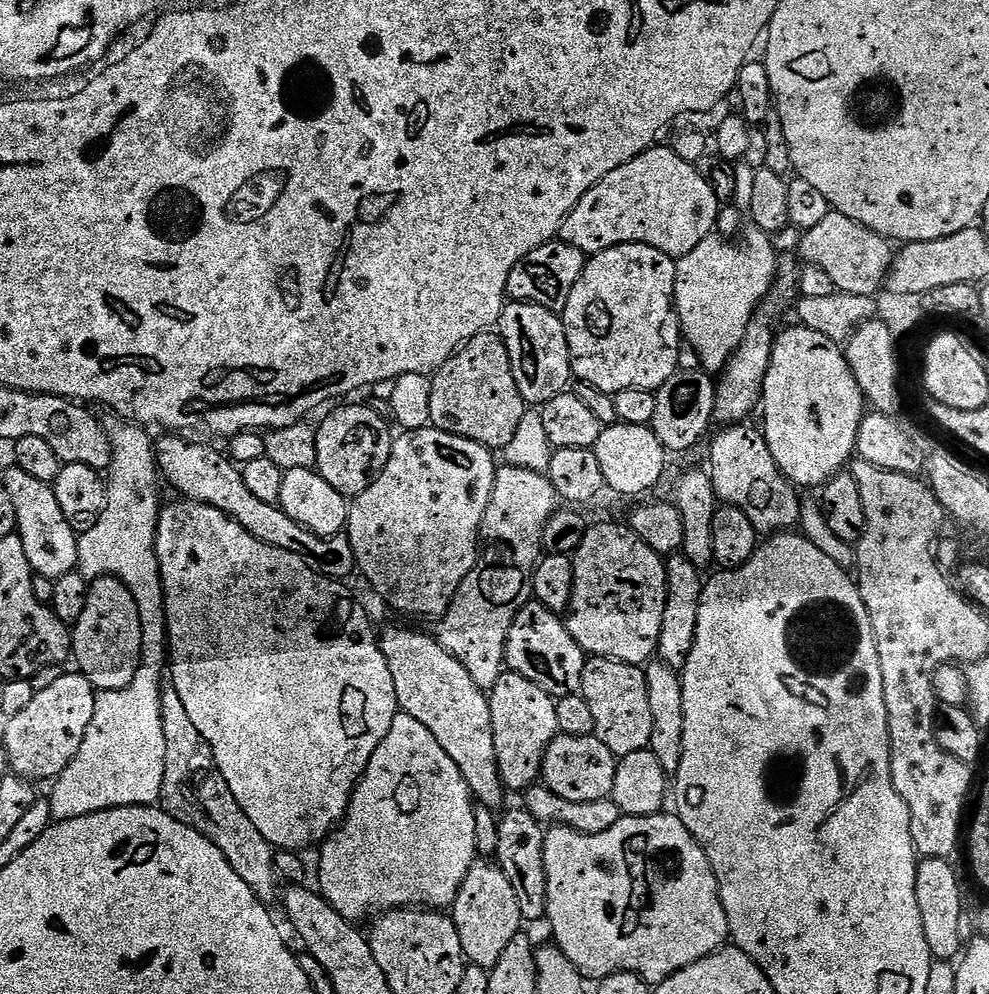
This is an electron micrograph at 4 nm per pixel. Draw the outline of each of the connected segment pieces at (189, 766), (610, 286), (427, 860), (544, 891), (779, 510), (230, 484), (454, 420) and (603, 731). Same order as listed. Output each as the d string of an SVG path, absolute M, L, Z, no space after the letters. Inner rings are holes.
M168 682L161 687L160 693L162 694L162 734L166 734L166 774L162 782L160 804L174 819L198 830L198 834L210 838L210 842L214 842L214 846L218 846L218 850L226 854L226 862L234 866L234 874L238 874L238 878L242 878L242 882L246 882L246 886L250 886L250 890L254 890L257 898L268 907L270 922L274 922L274 930L278 930L282 942L286 942L286 946L296 957L303 957L306 953L306 942L302 942L302 934L294 930L294 922L290 922L290 914L286 914L284 907L277 906L282 900L282 888L281 885L276 885L276 880L278 881L276 852L272 845L266 842L266 838L258 834L254 822L246 818L246 810L238 806L238 798L230 794L230 786L226 786L226 778L222 778L216 765L214 750L210 742L206 742L206 738L198 734L194 722L190 722L190 714L186 714L186 706L182 706L182 698L178 698L178 690L174 690L174 686Z
M623 244L595 253L585 263L582 278L574 282L562 313L573 377L609 394L631 388L655 392L663 386L678 370L682 341L674 298L675 281L676 260L662 254L662 250L654 250L654 246Z
M397 711L390 731L386 738L382 738L382 746L378 746L372 763L366 766L352 799L354 811L350 820L356 825L351 822L339 825L319 849L320 892L328 905L338 910L342 918L353 922L367 921L368 912L381 914L395 908L451 909L466 874L478 859L477 809L472 791L466 786L466 778L462 778L462 770L454 766L454 758L442 750L438 738L434 738L418 718L410 718L410 714ZM428 756L437 756L444 763L440 772L428 772Z
M517 806L513 812L505 811L500 820L496 836L495 863L510 878L514 894L518 894L518 910L521 921L543 921L548 915L548 883L546 882L546 862L544 861L545 829L539 820L529 814L527 808Z
M741 422L733 424L720 430L716 436L716 441L712 444L712 468L710 475L712 485L716 491L717 501L721 505L732 504L738 510L750 518L750 522L755 526L760 534L780 534L785 530L792 530L800 523L800 509L802 507L801 493L797 485L793 484L783 470L774 462L774 454L770 454L770 446L766 442L763 431L759 427L751 428L751 423Z
M164 434L154 444L156 462L159 471L177 488L179 495L185 500L196 500L206 506L214 506L214 510L222 510L234 522L238 522L258 538L258 542L266 542L266 546L278 546L278 550L286 550L286 554L294 554L302 558L323 576L343 581L344 576L357 571L354 550L350 546L347 535L319 536L294 522L290 514L281 510L279 504L261 502L246 486L244 473L223 451L211 448L208 444L188 445L184 438L176 434Z
M495 331L479 332L447 360L432 376L431 427L478 442L493 450L510 446L526 405L514 382L510 354Z
M601 656L585 659L579 695L584 696L590 705L596 737L617 758L643 752L649 747L654 719L650 714L647 674L641 665L607 660Z

